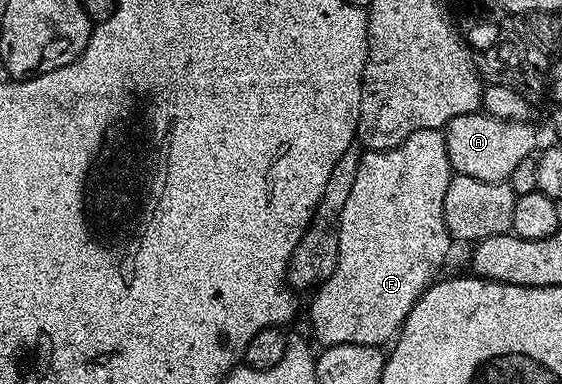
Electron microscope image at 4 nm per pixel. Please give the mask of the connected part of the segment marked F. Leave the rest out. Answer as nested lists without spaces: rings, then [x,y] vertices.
[[[421,129],[412,135],[395,149],[375,149],[366,151],[359,156],[356,167],[356,183],[352,183],[352,191],[348,195],[348,200],[344,202],[344,207],[338,213],[338,238],[340,239],[340,255],[336,263],[336,271],[322,285],[317,286],[313,294],[314,302],[310,305],[310,325],[314,328],[313,340],[319,341],[319,346],[327,347],[336,344],[368,344],[379,347],[393,342],[397,337],[399,329],[406,321],[406,316],[412,311],[412,307],[422,297],[422,292],[434,284],[438,273],[442,269],[442,264],[446,261],[446,256],[450,253],[452,238],[448,227],[444,223],[444,195],[448,192],[448,183],[452,176],[450,160],[446,154],[446,135],[442,129]]]

